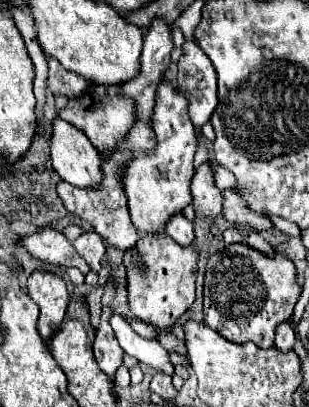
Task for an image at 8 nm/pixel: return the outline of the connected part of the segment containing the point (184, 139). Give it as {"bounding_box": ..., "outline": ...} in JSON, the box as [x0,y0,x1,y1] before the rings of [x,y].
{"bounding_box":[124,81,198,235],"outline":[[[162,81],[162,85],[158,87],[152,127],[156,131],[158,149],[146,155],[136,155],[128,163],[124,177],[132,223],[140,235],[160,233],[170,221],[170,215],[182,213],[184,207],[192,203],[190,181],[194,175],[192,161],[198,149],[198,139],[194,133],[194,125],[188,117],[186,97],[180,95],[180,91],[174,89],[168,81]]]}

